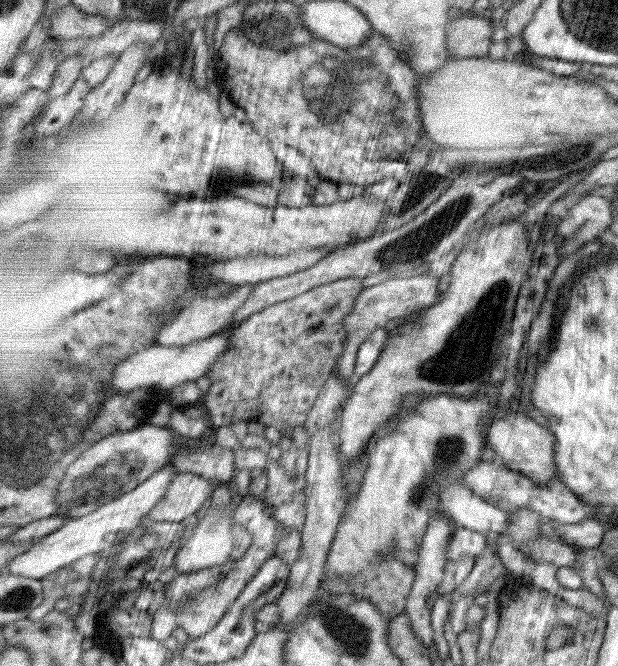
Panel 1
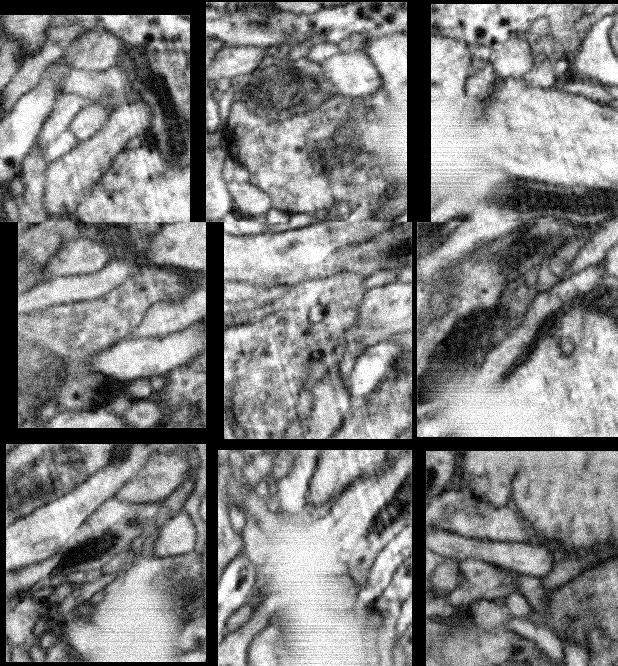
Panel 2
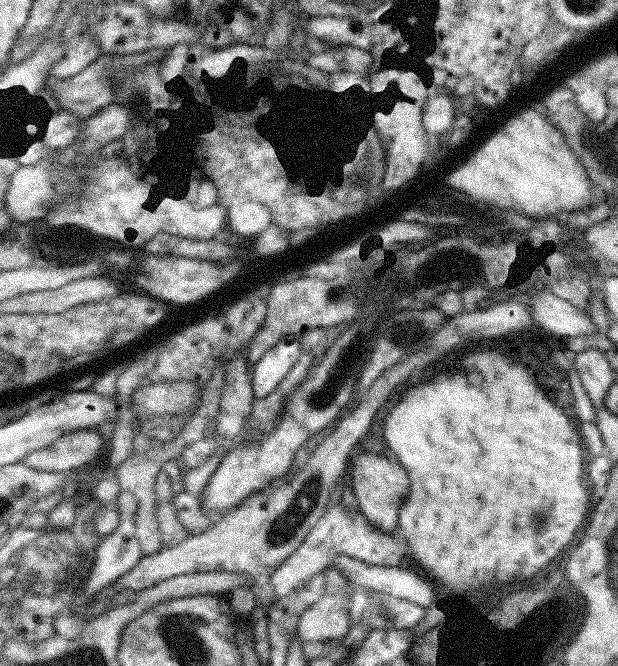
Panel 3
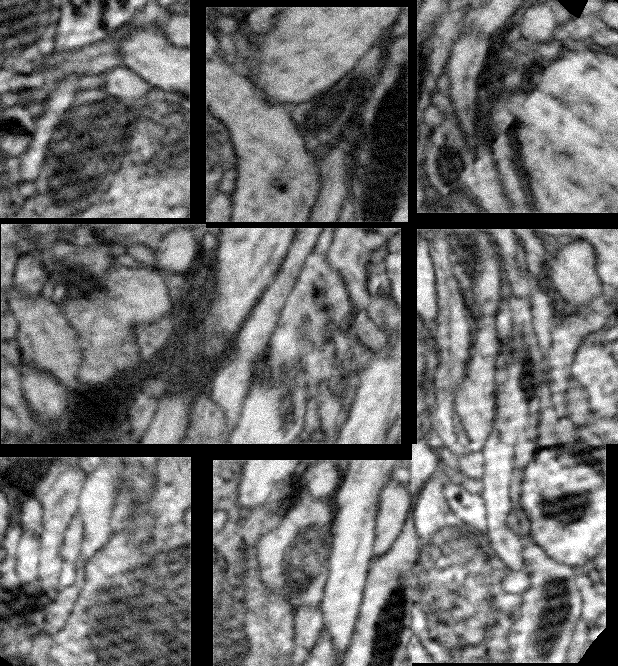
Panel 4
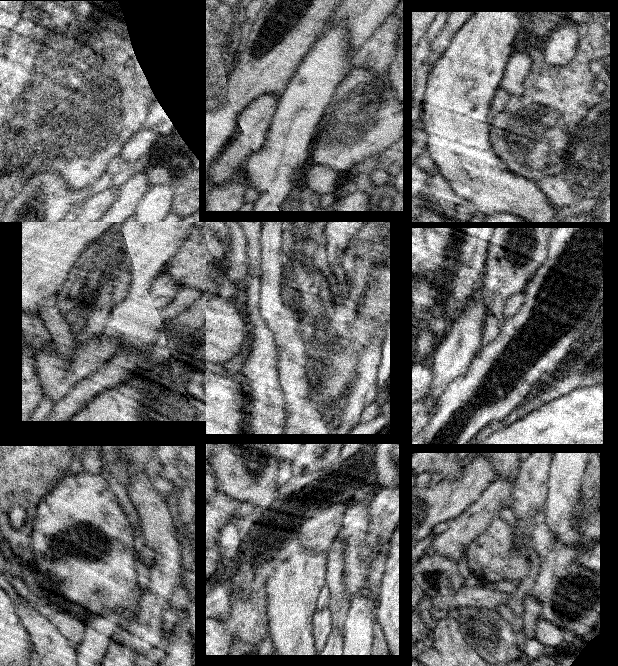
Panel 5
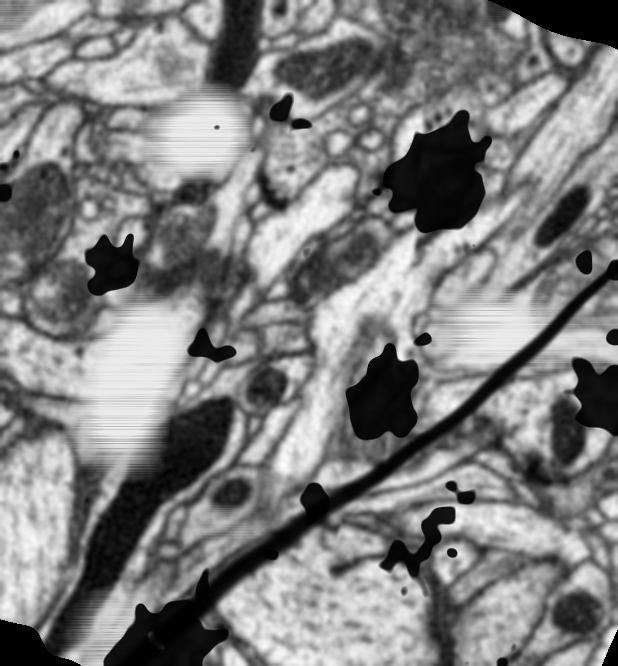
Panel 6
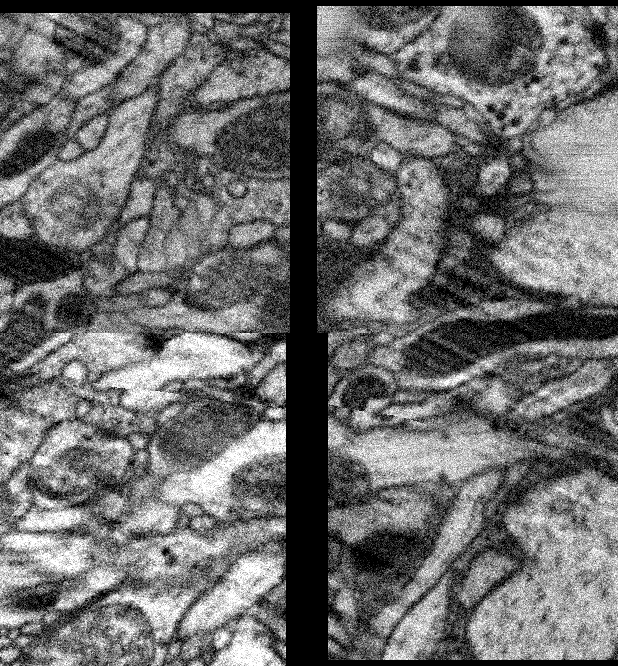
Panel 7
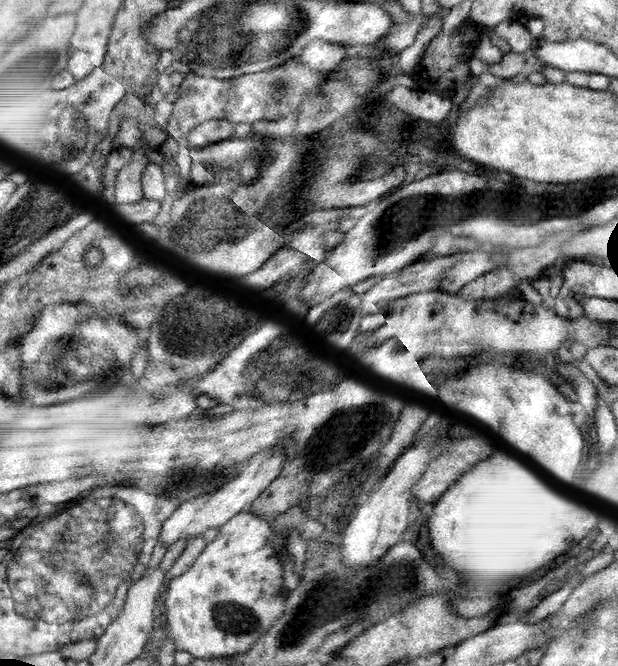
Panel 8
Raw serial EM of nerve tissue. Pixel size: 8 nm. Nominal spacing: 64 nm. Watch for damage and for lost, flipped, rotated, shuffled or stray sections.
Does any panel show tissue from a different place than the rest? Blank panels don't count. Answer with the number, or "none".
none

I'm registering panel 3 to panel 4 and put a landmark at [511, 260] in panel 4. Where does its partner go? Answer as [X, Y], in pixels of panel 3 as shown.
[346, 422]

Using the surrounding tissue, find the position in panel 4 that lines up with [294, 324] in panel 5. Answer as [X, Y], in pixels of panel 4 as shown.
[516, 292]

